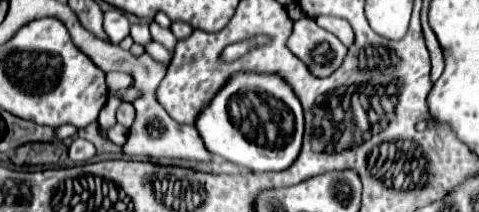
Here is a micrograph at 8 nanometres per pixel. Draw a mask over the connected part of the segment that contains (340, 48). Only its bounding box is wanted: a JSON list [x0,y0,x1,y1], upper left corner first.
[288,17,348,77]

